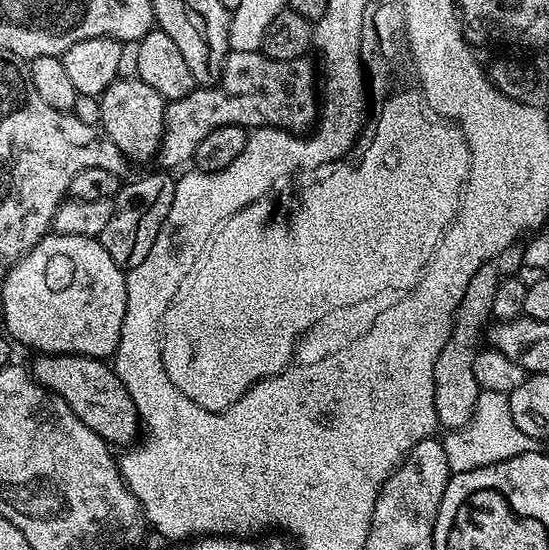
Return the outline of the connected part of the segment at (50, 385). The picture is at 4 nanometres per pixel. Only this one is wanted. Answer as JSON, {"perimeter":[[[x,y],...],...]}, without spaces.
{"perimeter":[[[39,354],[29,364],[29,371],[39,384],[60,396],[101,439],[112,446],[130,446],[140,439],[141,425],[139,415],[129,398],[129,390],[125,390],[125,382],[116,374],[114,367],[107,360],[95,360],[92,356],[70,356],[61,354]]]}

